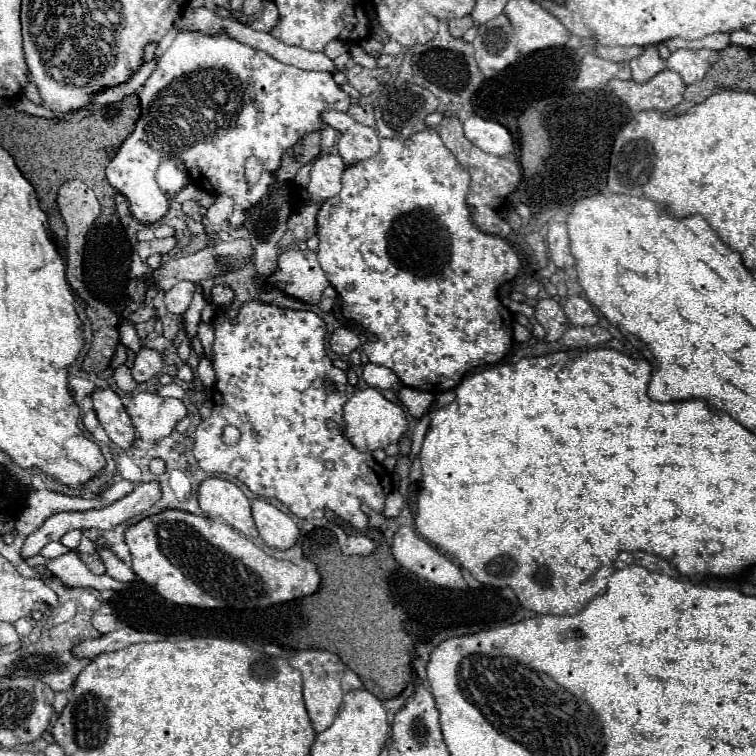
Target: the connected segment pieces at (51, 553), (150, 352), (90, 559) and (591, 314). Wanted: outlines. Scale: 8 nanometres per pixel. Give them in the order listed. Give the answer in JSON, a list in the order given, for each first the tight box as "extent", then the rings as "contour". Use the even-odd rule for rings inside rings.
[{"extent":[40,541,68,559],"contour":[[[56,541],[44,545],[42,551],[40,551],[40,555],[44,555],[46,559],[54,559],[54,557],[60,557],[60,555],[64,555],[64,553],[68,553],[68,547],[64,547],[62,543],[56,543]]]},{"extent":[132,347,164,383],"contour":[[[142,347],[140,353],[136,355],[134,367],[132,367],[132,375],[138,383],[144,383],[148,379],[152,379],[156,373],[160,373],[164,365],[164,355],[152,347]]]},{"extent":[78,553,106,575],"contour":[[[78,553],[78,557],[88,565],[88,569],[90,569],[92,573],[96,573],[96,575],[104,575],[104,573],[106,573],[104,563],[102,563],[96,555],[90,555],[90,553]]]},{"extent":[564,297,598,325],"contour":[[[568,297],[564,303],[564,315],[570,325],[596,325],[598,315],[594,307],[582,297]]]}]

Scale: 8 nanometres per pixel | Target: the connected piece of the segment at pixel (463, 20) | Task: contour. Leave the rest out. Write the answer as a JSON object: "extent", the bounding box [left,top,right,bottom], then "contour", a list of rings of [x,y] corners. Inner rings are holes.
{"extent":[448,15,472,37],"contour":[[[466,15],[466,17],[460,17],[460,19],[450,19],[448,21],[448,27],[450,27],[450,33],[452,37],[462,37],[470,27],[472,27],[472,17]]]}

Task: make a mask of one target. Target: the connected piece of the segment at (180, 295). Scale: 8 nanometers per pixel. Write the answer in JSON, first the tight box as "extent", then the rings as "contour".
{"extent":[164,281,194,315],"contour":[[[180,281],[176,283],[164,297],[166,309],[174,315],[186,313],[190,301],[192,301],[192,293],[194,293],[194,283],[192,281]]]}

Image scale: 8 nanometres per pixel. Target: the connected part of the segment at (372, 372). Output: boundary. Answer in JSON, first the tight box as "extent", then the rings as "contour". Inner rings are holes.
{"extent":[362,363,404,391],"contour":[[[368,363],[364,367],[362,377],[370,387],[376,387],[376,389],[392,389],[392,391],[402,391],[404,389],[404,385],[396,377],[396,373],[388,367],[382,367],[382,365]]]}

